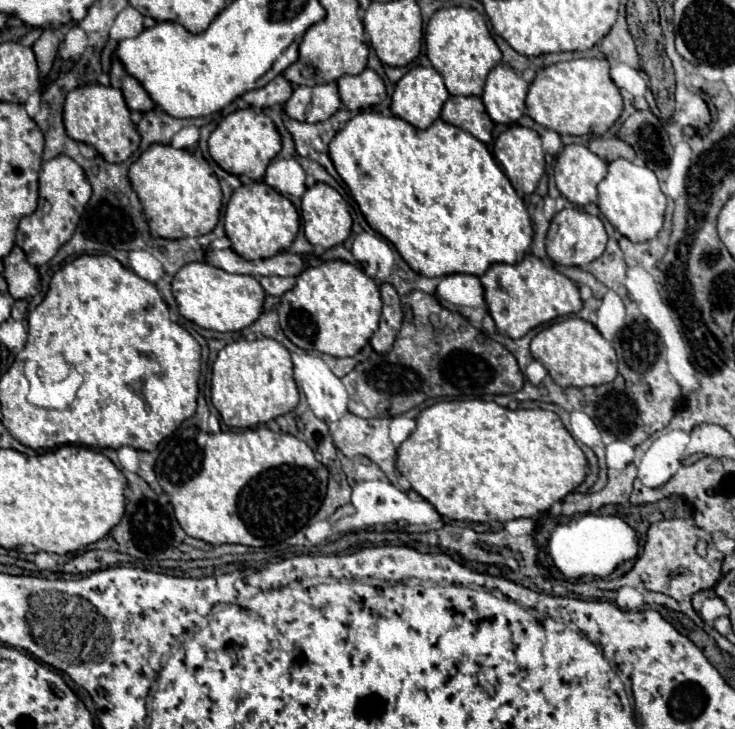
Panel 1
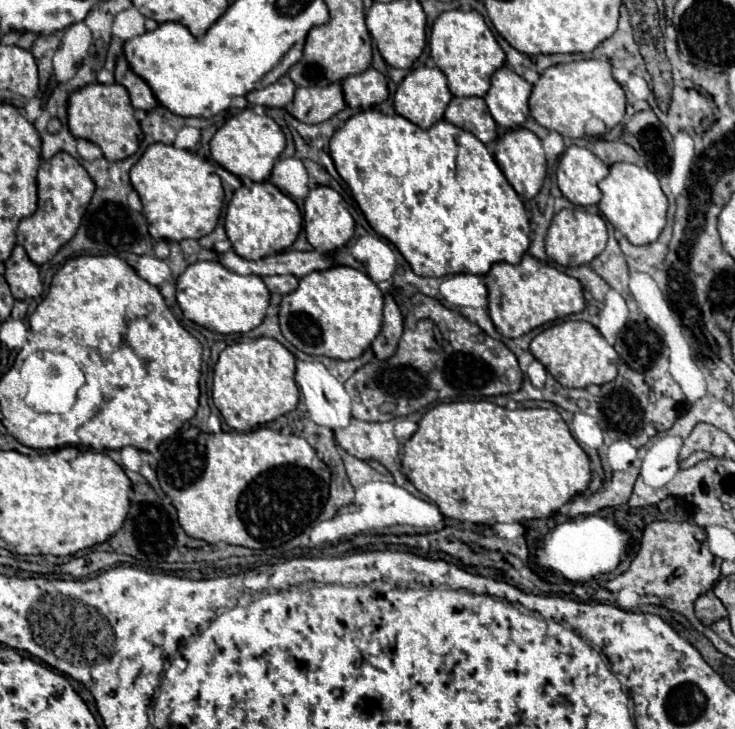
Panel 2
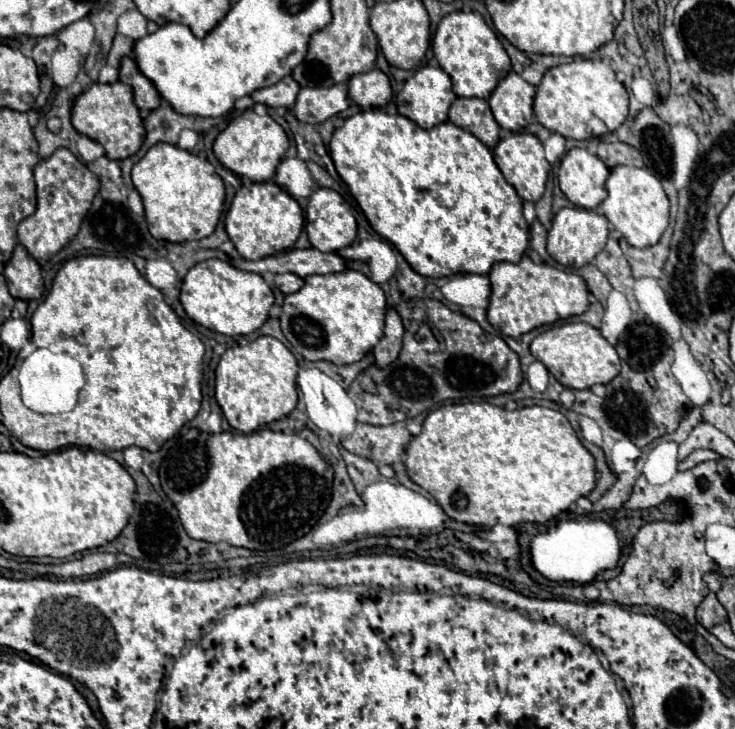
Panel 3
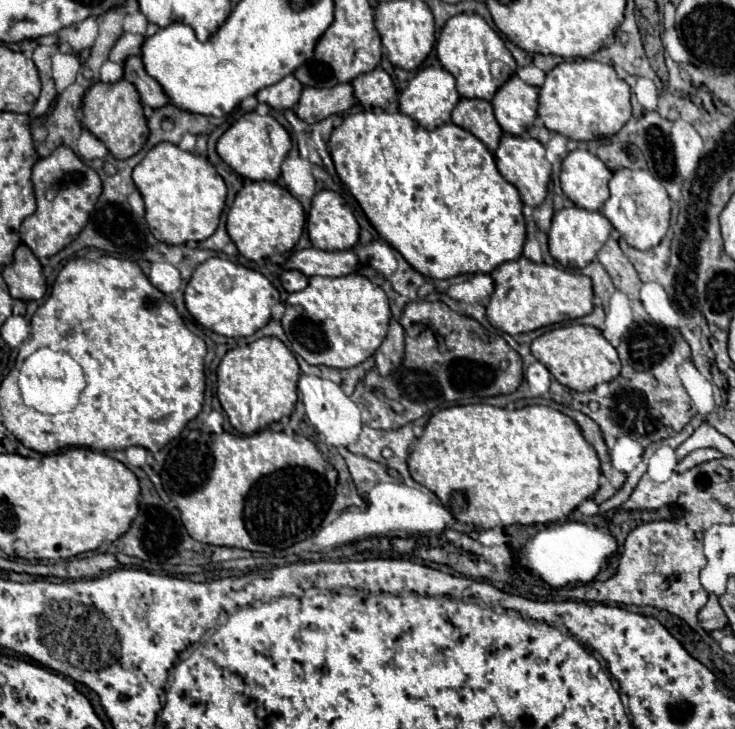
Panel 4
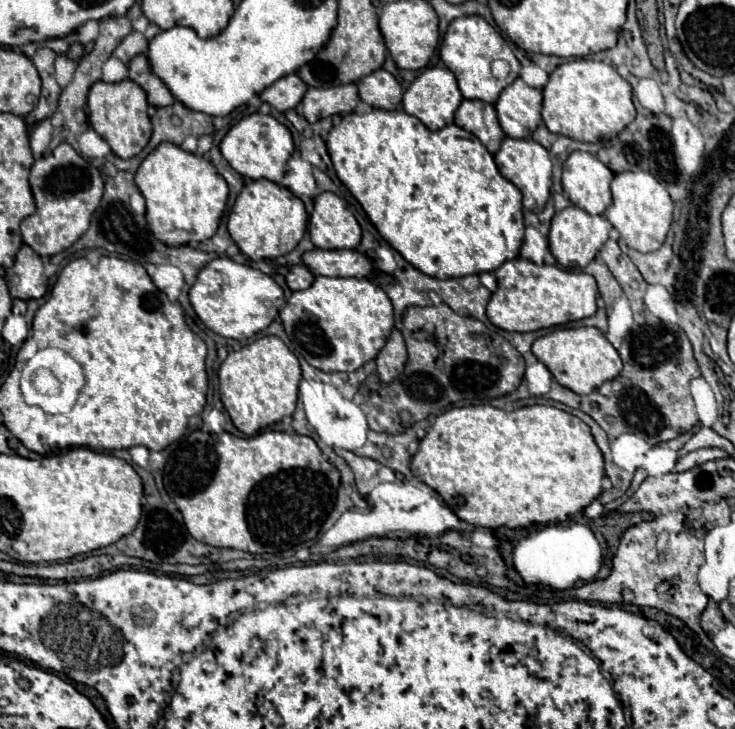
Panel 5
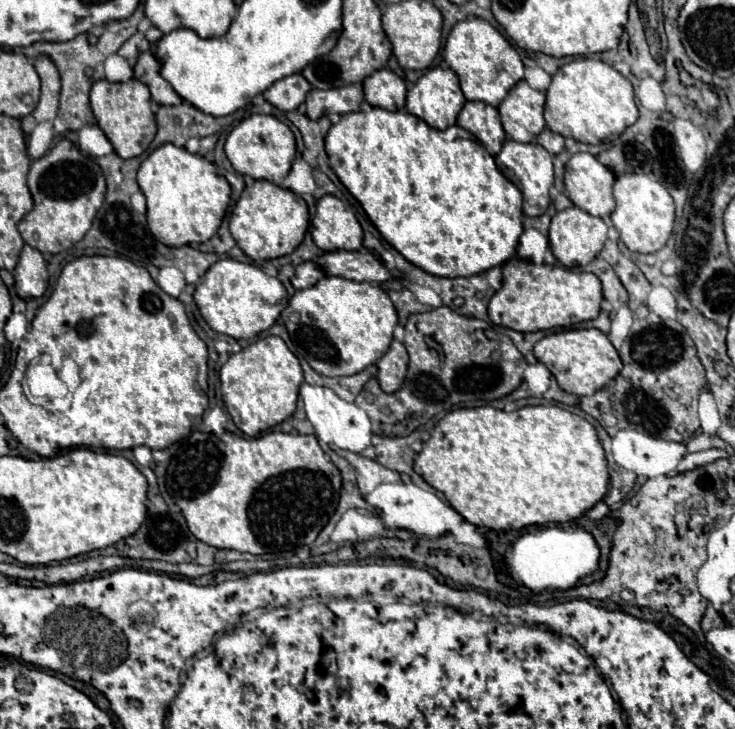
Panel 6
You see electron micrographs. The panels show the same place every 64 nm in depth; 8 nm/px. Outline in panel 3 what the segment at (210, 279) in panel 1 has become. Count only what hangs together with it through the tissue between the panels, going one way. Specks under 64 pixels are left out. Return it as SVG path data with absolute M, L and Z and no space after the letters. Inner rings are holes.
M212 258L188 270L180 288L180 302L196 324L226 336L238 336L250 334L266 322L274 294L260 274L240 272L230 262Z

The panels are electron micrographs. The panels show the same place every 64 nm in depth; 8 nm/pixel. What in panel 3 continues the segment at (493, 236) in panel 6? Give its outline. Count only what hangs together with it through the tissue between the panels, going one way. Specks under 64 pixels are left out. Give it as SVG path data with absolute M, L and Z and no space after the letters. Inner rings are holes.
M364 110L350 116L344 126L332 134L330 156L370 226L394 244L420 276L488 274L496 262L516 264L528 248L528 224L522 214L522 198L504 180L492 152L474 134L452 122L424 130L406 116Z

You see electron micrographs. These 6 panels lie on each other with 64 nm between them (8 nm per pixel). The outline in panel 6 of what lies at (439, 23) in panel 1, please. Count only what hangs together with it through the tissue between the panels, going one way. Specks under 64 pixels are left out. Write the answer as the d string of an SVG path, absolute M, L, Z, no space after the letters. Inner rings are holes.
M468 18L454 24L446 38L444 60L458 74L466 100L478 100L490 106L498 106L500 100L508 94L508 88L512 88L512 84L524 76L524 66L516 48L492 24L480 18ZM498 64L504 66L502 74L496 74Z

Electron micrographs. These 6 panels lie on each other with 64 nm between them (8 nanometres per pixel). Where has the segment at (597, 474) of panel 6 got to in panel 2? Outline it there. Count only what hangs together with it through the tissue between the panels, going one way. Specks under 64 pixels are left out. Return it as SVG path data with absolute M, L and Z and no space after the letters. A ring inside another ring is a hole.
M488 399L480 400L480 402L442 402L434 408L430 408L422 420L418 422L418 430L412 434L412 438L404 444L404 452L402 452L402 472L404 476L424 494L428 496L446 518L458 520L458 522L474 522L474 524L488 524L494 526L496 522L524 522L524 520L532 520L532 518L546 518L550 514L554 514L562 504L566 504L570 498L574 498L576 494L580 494L590 480L590 460L586 456L586 452L578 446L578 442L572 438L566 422L562 420L562 416L556 412L554 408L516 408L508 410L508 408L492 404Z

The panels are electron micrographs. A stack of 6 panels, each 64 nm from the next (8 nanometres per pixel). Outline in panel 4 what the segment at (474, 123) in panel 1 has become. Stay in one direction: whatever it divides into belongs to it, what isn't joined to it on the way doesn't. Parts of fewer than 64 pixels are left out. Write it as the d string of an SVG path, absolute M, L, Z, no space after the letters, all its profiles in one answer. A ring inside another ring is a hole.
M460 98L456 108L452 110L452 122L468 132L472 132L478 140L484 142L484 146L494 152L498 148L498 142L502 138L502 128L498 126L492 104L486 100L468 100Z

